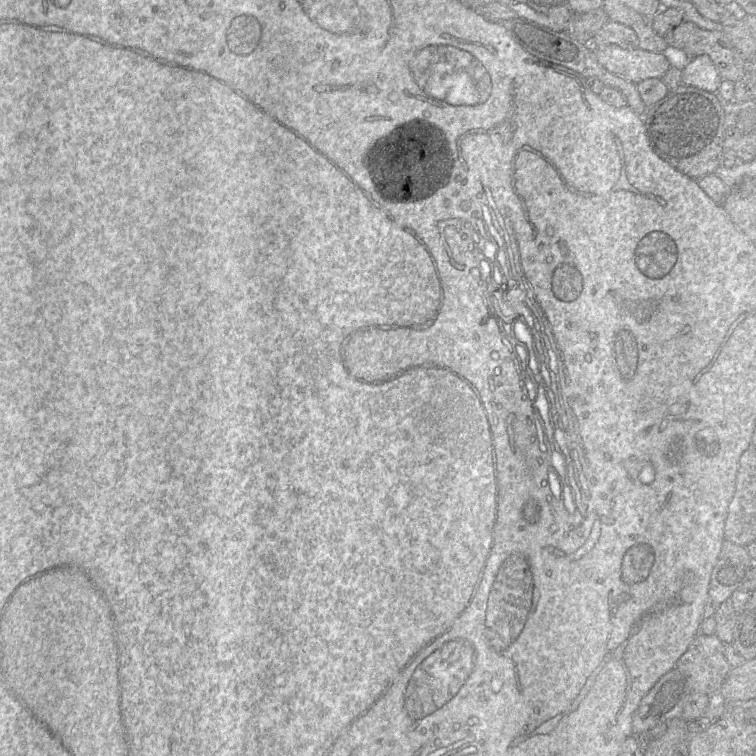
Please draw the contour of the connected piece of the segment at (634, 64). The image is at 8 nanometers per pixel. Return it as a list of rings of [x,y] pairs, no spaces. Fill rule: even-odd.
[[[616,45],[592,47],[592,52],[604,69],[635,85],[649,78],[661,79],[671,67],[663,53],[639,48],[622,49]]]

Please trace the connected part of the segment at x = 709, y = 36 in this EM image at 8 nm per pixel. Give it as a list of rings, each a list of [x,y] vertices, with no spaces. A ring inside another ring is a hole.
[[[683,21],[663,38],[669,47],[682,51],[688,59],[709,56],[722,80],[735,83],[744,75],[744,59],[720,27],[710,31],[699,28],[693,22]]]

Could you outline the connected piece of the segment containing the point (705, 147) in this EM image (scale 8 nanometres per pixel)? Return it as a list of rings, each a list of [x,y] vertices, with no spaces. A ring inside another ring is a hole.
[[[681,84],[675,90],[668,91],[662,100],[647,108],[643,116],[646,135],[653,153],[663,162],[692,179],[698,180],[714,174],[720,166],[720,158],[724,150],[724,104],[716,93],[692,86]]]

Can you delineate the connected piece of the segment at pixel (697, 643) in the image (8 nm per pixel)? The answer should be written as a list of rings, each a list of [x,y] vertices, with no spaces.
[[[697,634],[677,660],[675,668],[684,676],[688,694],[718,692],[730,671],[724,657],[724,645],[714,634]]]

